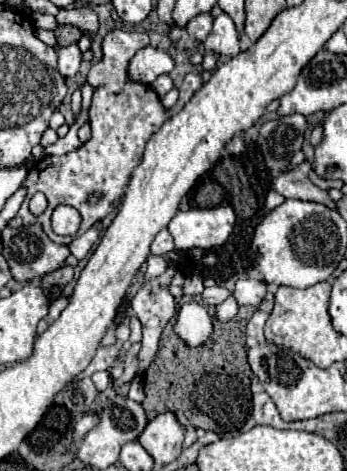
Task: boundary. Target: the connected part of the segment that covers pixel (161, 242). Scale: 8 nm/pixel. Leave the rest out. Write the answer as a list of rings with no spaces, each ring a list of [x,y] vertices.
[[[164,229],[164,231],[160,231],[158,235],[156,235],[156,239],[154,239],[154,243],[152,243],[152,255],[166,255],[166,253],[170,253],[174,249],[174,239],[172,239],[172,235]]]

